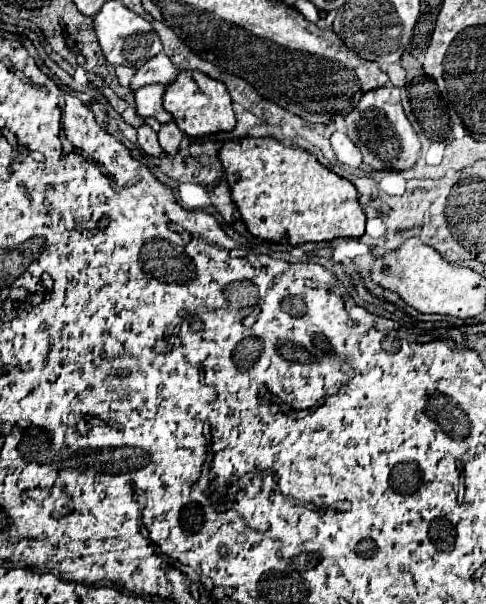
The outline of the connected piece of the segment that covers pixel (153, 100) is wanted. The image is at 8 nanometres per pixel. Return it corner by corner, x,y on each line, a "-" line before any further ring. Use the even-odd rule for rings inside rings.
148,84
142,86
134,92
136,98
136,112
146,118
146,116
154,116
160,124
166,124
172,120
172,116
164,110
162,106
162,98
164,98
164,90
166,86
162,84

